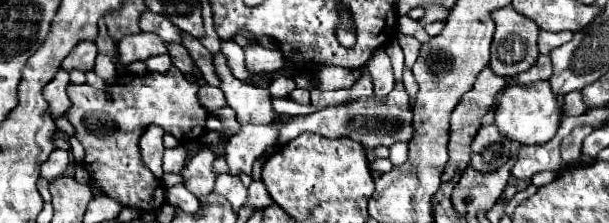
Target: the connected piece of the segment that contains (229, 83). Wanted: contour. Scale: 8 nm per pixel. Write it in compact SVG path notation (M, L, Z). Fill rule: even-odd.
M222 52L214 54L212 64L214 64L214 72L220 80L220 90L224 92L228 106L232 106L236 110L238 122L242 126L244 124L266 124L268 126L280 118L280 116L276 116L276 110L272 108L270 90L250 86L242 80L236 80L232 76L230 68L226 66Z

